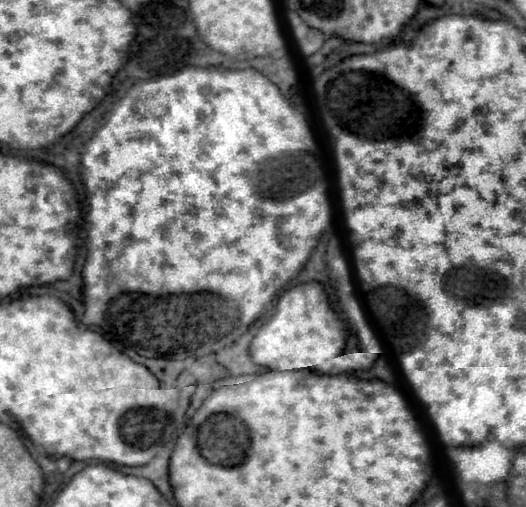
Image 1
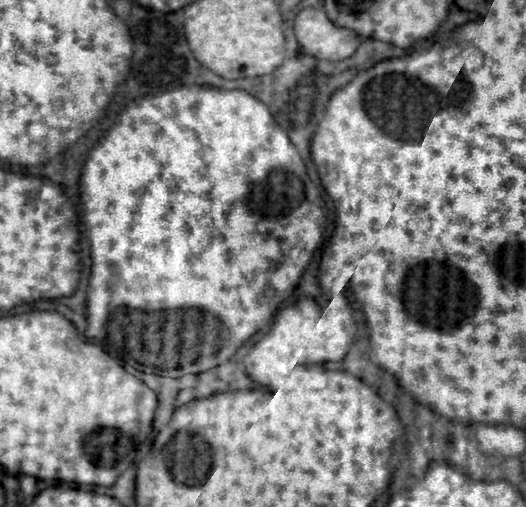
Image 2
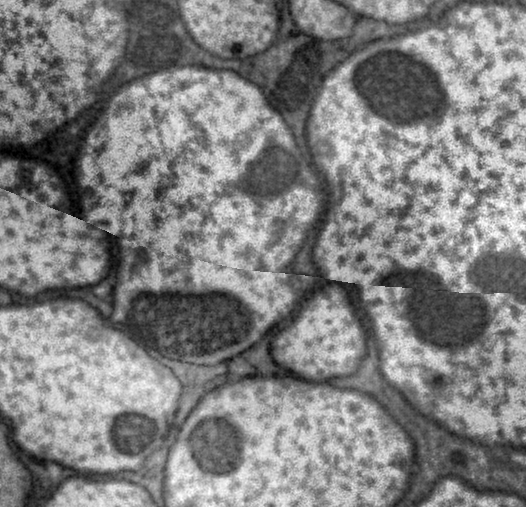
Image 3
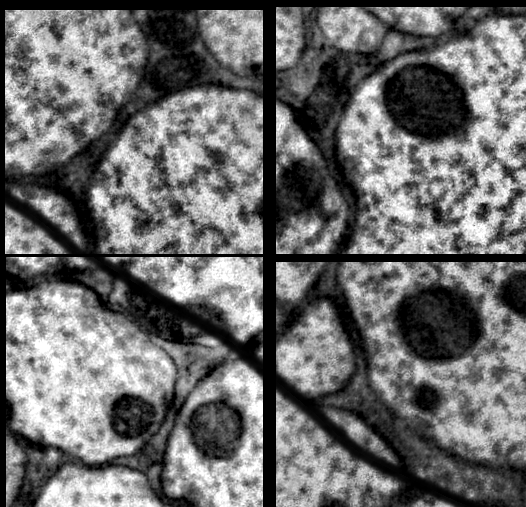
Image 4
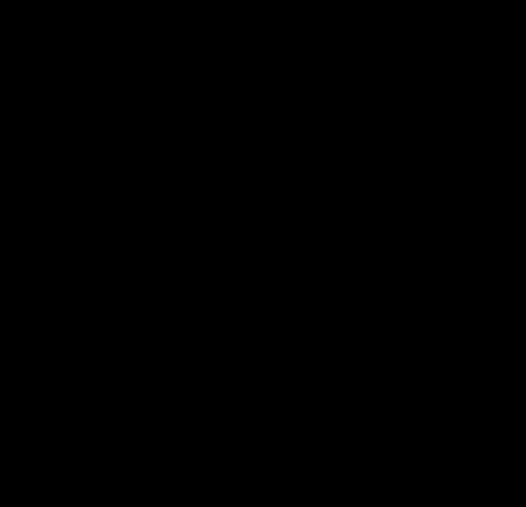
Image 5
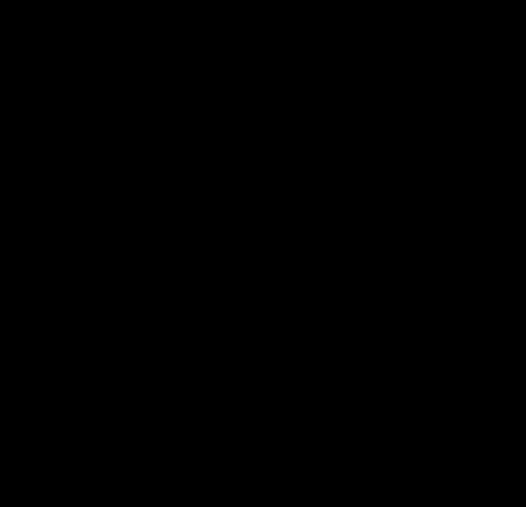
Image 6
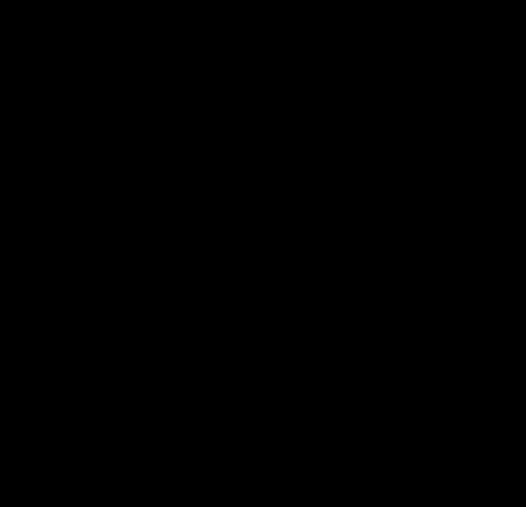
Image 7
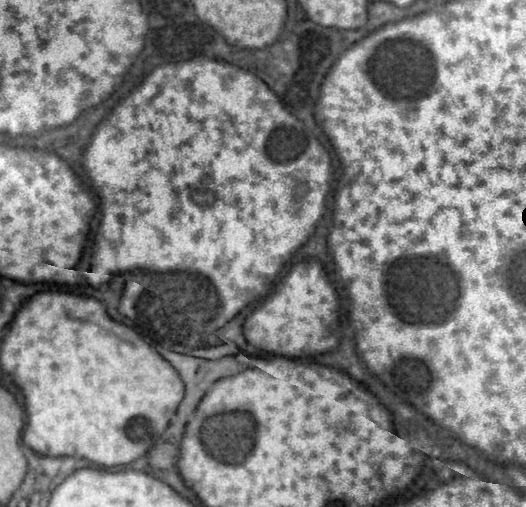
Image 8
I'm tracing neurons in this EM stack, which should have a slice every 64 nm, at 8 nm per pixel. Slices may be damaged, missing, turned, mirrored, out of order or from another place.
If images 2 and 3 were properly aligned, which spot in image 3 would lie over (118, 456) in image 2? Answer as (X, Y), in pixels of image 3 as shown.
(143, 444)

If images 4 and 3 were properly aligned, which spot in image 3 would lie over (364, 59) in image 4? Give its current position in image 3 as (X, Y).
(338, 44)

